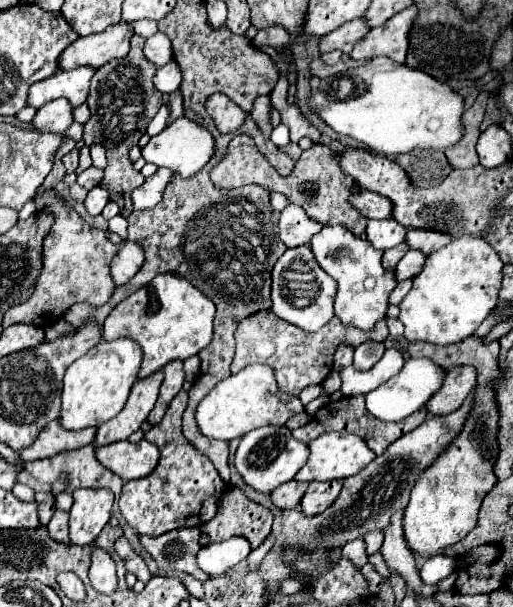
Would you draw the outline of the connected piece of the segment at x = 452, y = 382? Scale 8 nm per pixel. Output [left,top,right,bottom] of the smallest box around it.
[425,367,477,415]

